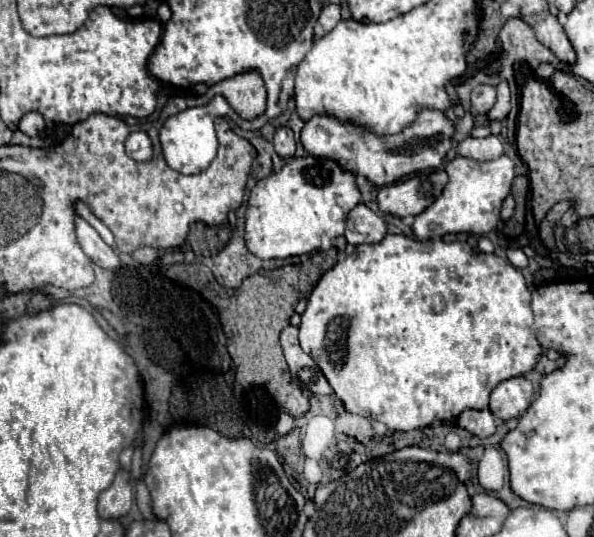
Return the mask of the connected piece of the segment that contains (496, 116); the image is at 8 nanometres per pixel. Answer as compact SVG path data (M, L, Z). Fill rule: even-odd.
M502 81L496 91L498 91L498 99L496 99L494 107L486 115L490 121L502 121L508 115L508 111L510 111L510 89L508 89L508 83Z

